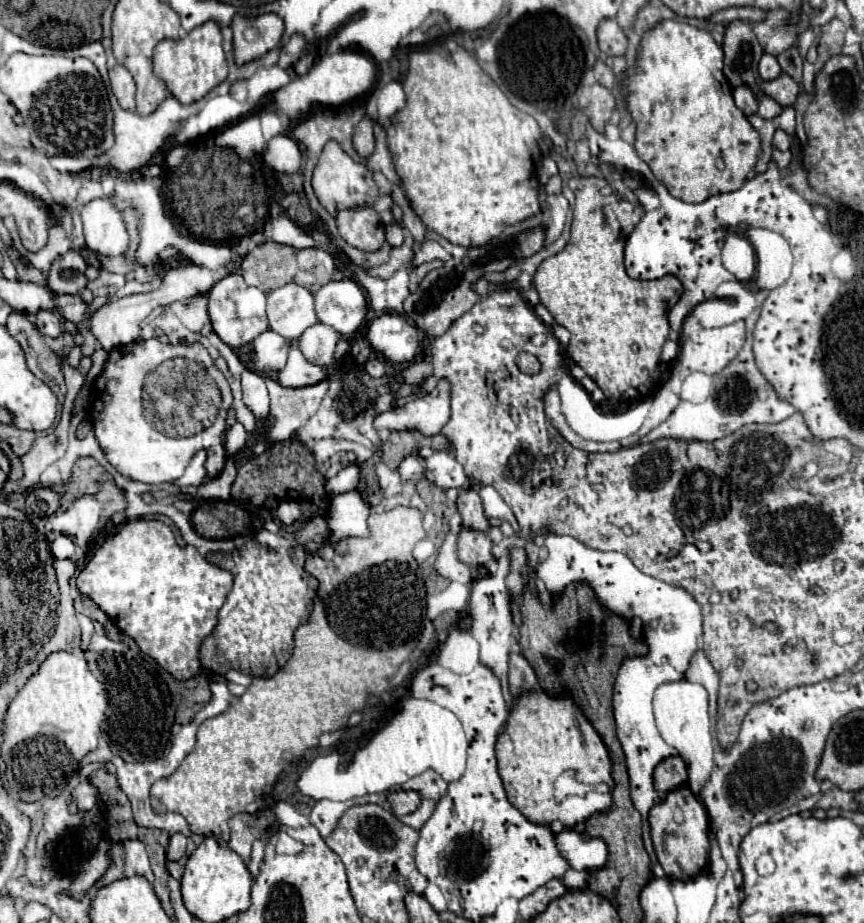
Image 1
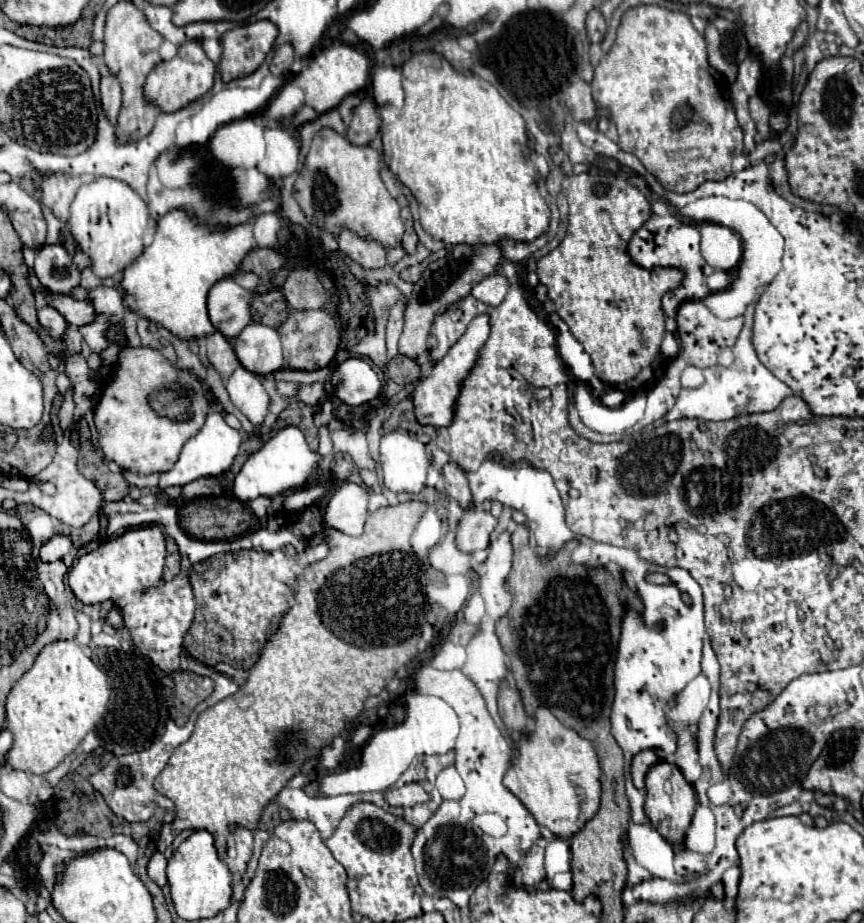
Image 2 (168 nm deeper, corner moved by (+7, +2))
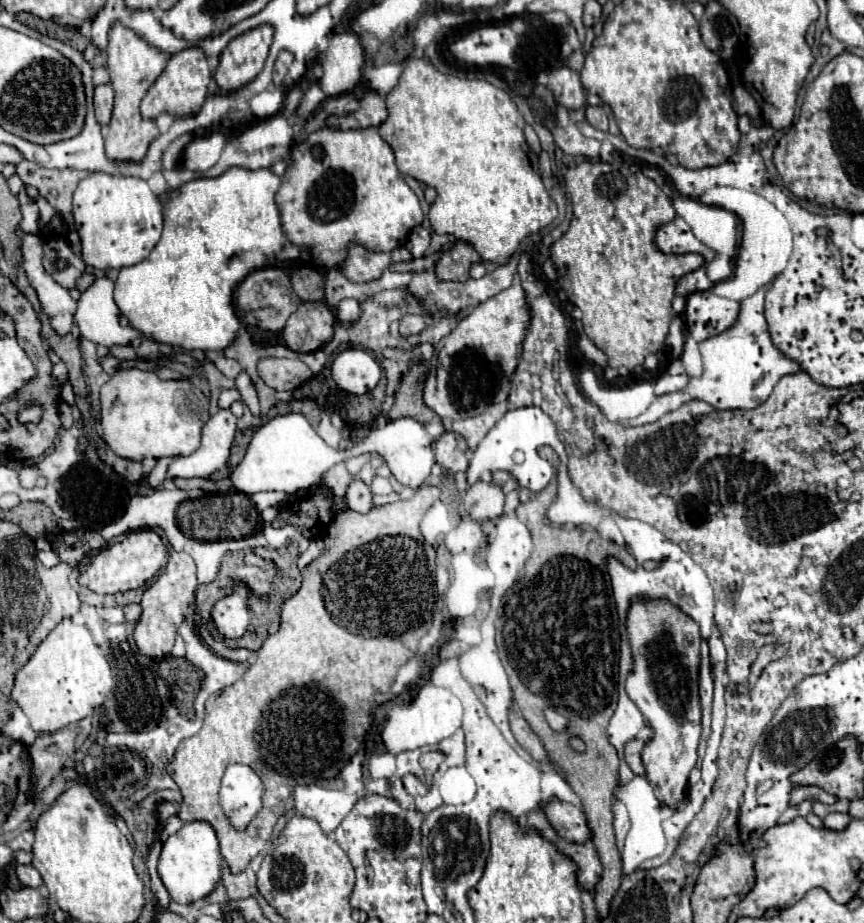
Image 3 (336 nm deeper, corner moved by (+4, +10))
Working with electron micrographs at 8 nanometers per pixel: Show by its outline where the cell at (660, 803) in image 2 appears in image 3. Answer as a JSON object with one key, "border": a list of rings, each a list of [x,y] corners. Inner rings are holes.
{"border":[[[639,599],[633,601],[627,611],[627,637],[633,653],[633,669],[627,675],[627,695],[637,705],[637,709],[647,719],[653,729],[653,737],[645,743],[641,751],[641,759],[645,765],[647,779],[655,789],[661,805],[679,807],[685,799],[687,777],[697,763],[697,745],[701,737],[701,701],[699,701],[699,625],[683,613],[679,607],[669,603],[667,599]]]}

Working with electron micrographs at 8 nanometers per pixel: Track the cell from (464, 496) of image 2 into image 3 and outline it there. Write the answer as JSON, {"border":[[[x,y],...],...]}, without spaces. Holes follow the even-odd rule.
{"border":[[[443,433],[433,445],[435,459],[439,465],[443,465],[451,473],[467,471],[469,459],[467,459],[467,443],[457,433]]]}

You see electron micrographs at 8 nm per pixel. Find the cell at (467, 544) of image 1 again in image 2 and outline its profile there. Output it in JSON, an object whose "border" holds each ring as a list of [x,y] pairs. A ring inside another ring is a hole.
{"border":[[[472,509],[464,511],[458,533],[456,533],[456,547],[462,553],[474,553],[478,549],[488,547],[488,537],[496,527],[496,519],[482,511],[482,509]]]}

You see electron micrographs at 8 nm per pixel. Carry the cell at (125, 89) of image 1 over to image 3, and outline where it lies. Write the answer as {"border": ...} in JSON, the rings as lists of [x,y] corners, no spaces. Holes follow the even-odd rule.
{"border":[[[99,85],[93,93],[93,105],[95,105],[95,117],[103,129],[107,129],[111,111],[113,111],[113,89],[111,85]]]}

